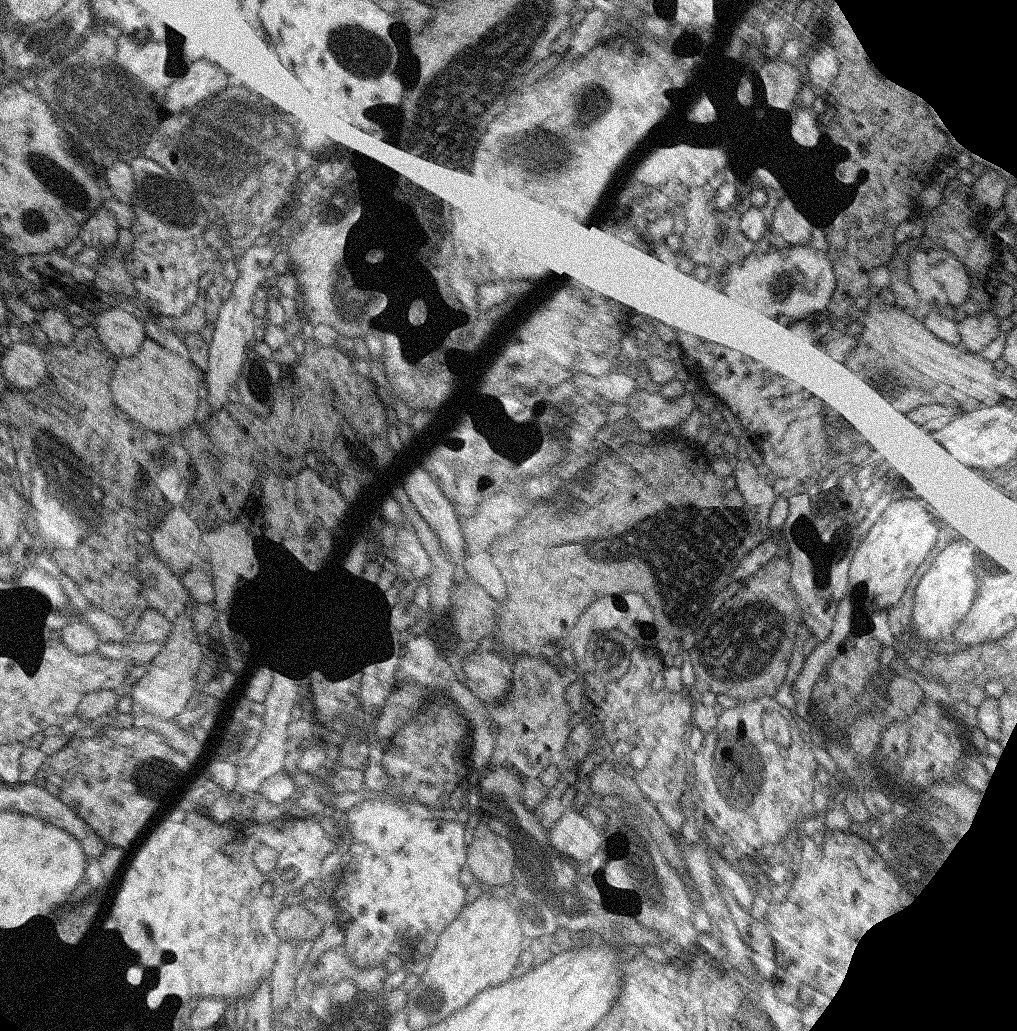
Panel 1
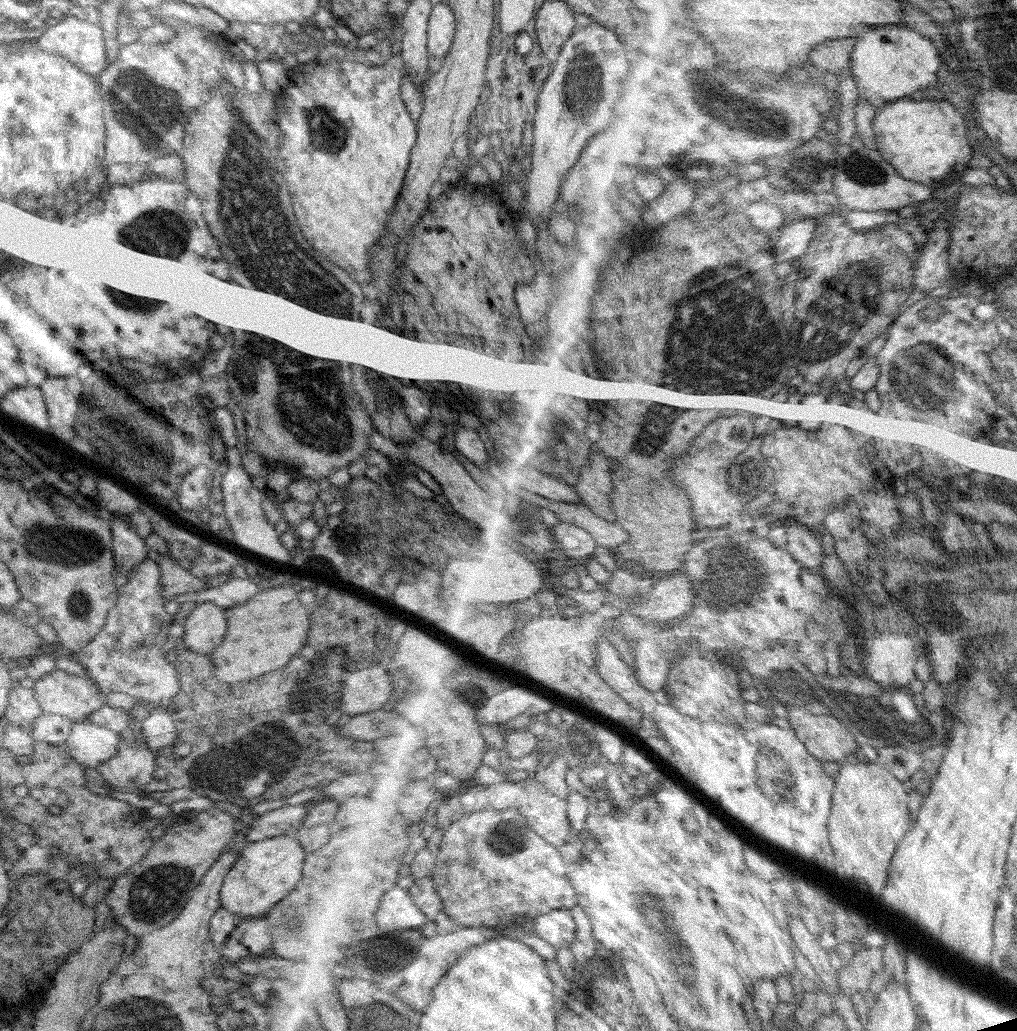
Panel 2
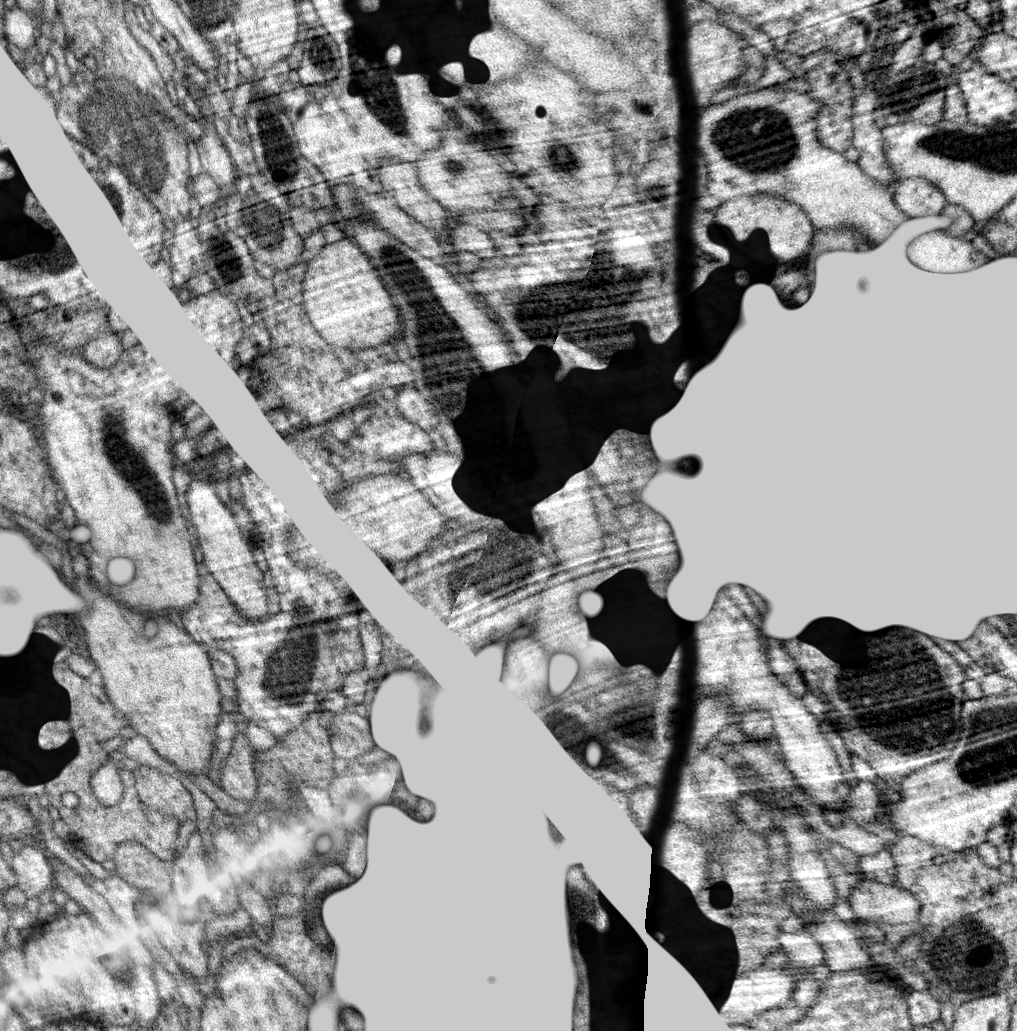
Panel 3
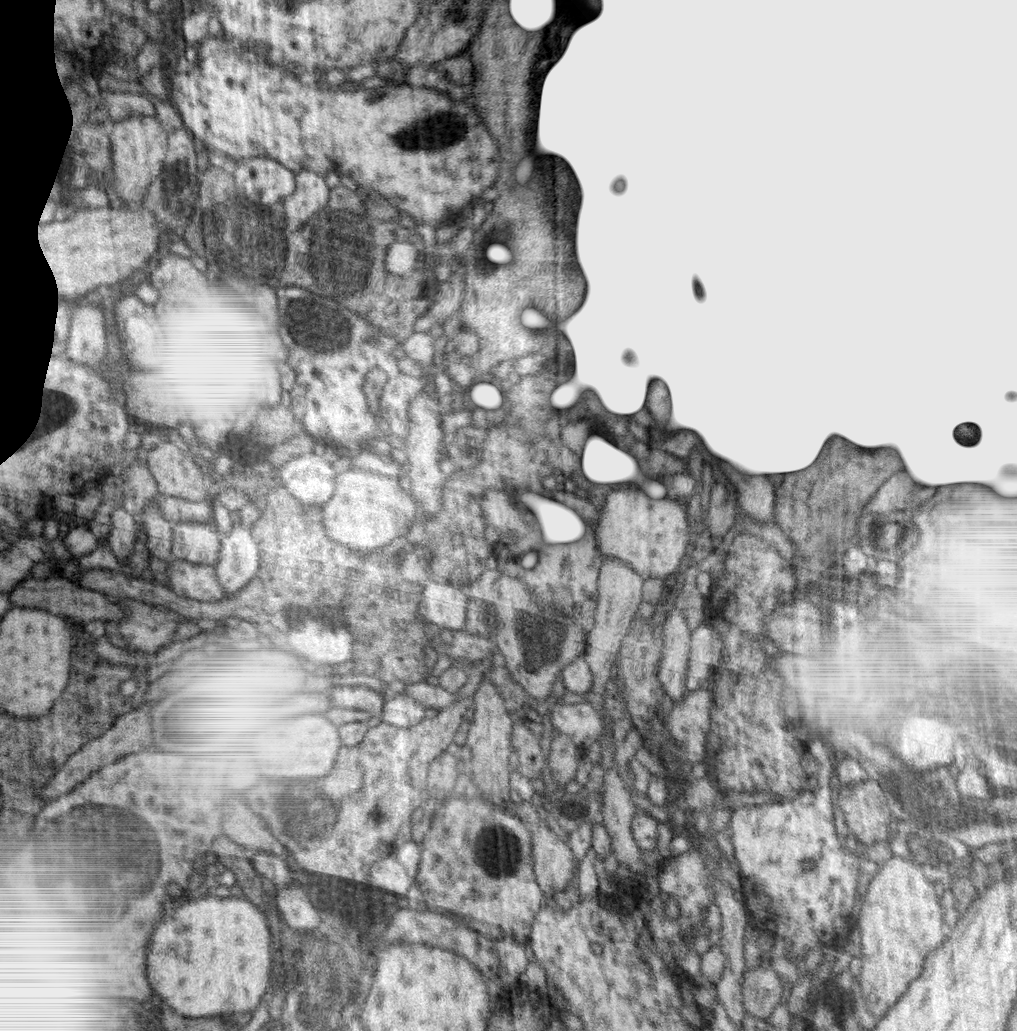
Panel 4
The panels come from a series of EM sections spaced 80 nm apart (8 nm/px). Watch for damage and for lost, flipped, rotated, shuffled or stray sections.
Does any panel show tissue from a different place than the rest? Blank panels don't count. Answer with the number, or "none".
3

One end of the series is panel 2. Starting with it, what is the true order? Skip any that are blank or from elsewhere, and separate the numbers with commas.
2, 1, 4

